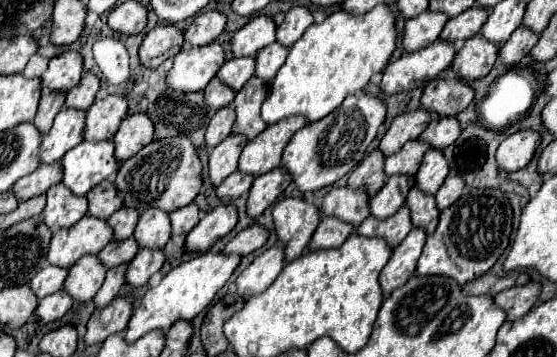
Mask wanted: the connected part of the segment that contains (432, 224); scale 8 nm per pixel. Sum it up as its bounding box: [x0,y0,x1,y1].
[405,187,439,235]

